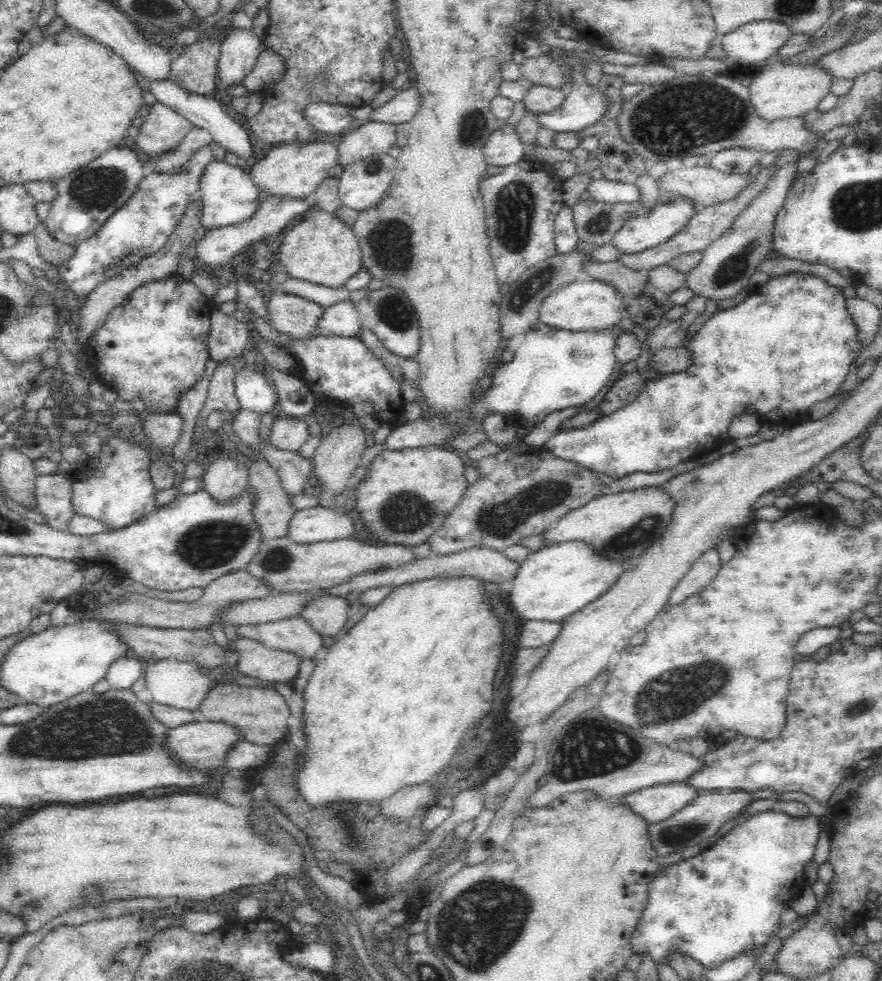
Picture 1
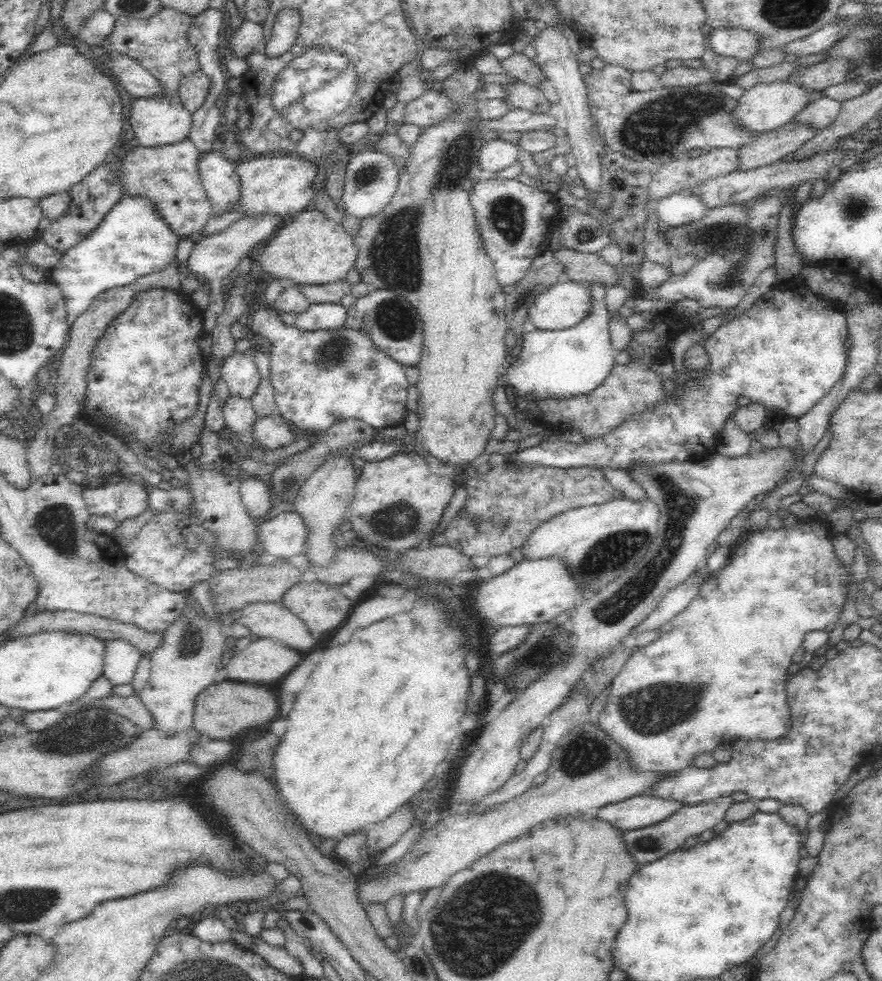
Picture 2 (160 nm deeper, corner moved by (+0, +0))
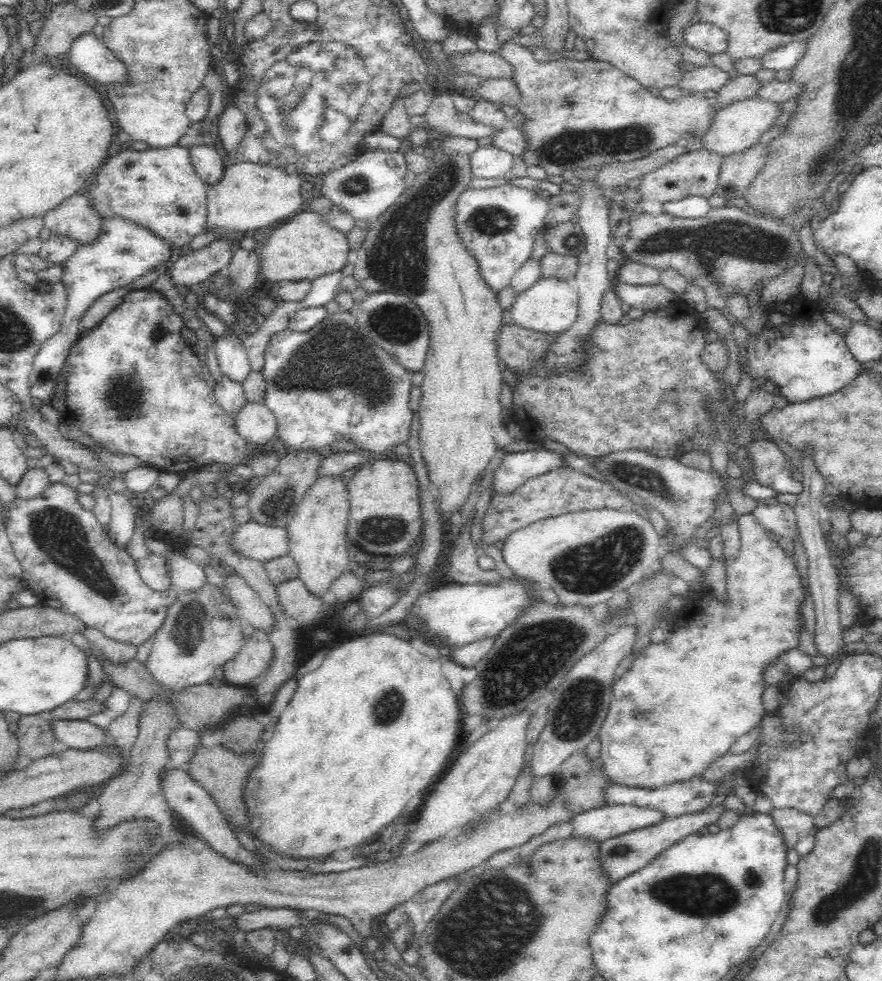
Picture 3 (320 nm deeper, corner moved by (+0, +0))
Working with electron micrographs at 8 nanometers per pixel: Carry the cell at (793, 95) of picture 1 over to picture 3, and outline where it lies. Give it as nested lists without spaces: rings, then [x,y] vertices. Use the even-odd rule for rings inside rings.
[[[752,96],[744,100],[738,100],[734,104],[728,104],[726,108],[722,108],[715,114],[712,124],[701,138],[702,148],[724,157],[750,148],[753,143],[759,142],[760,136],[772,127],[772,123],[780,114],[782,114],[780,102],[762,100],[759,96]]]

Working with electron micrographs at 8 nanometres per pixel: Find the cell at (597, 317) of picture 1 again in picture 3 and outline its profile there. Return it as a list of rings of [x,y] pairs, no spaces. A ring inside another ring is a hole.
[[[540,277],[530,288],[516,294],[509,311],[515,325],[536,332],[560,333],[570,328],[578,316],[579,294],[572,281]]]

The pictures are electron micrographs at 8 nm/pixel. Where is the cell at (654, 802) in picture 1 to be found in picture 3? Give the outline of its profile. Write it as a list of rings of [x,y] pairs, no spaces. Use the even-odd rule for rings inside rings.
[[[631,804],[602,805],[573,816],[571,836],[585,836],[602,842],[621,834],[640,830],[665,819],[659,810]]]

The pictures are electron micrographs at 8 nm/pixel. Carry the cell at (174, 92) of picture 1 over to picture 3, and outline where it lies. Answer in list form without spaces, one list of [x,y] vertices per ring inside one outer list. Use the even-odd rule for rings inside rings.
[[[92,31],[75,38],[65,57],[70,60],[71,69],[91,82],[100,84],[122,83],[128,81],[126,65],[104,46],[104,43]]]

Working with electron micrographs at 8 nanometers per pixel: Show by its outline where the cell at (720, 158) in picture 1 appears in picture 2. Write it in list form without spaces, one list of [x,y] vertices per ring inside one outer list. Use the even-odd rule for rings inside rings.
[[[720,147],[692,156],[688,162],[678,158],[662,163],[654,167],[649,184],[649,198],[660,201],[676,192],[688,192],[708,178],[718,178],[736,170],[738,159],[737,149]]]

